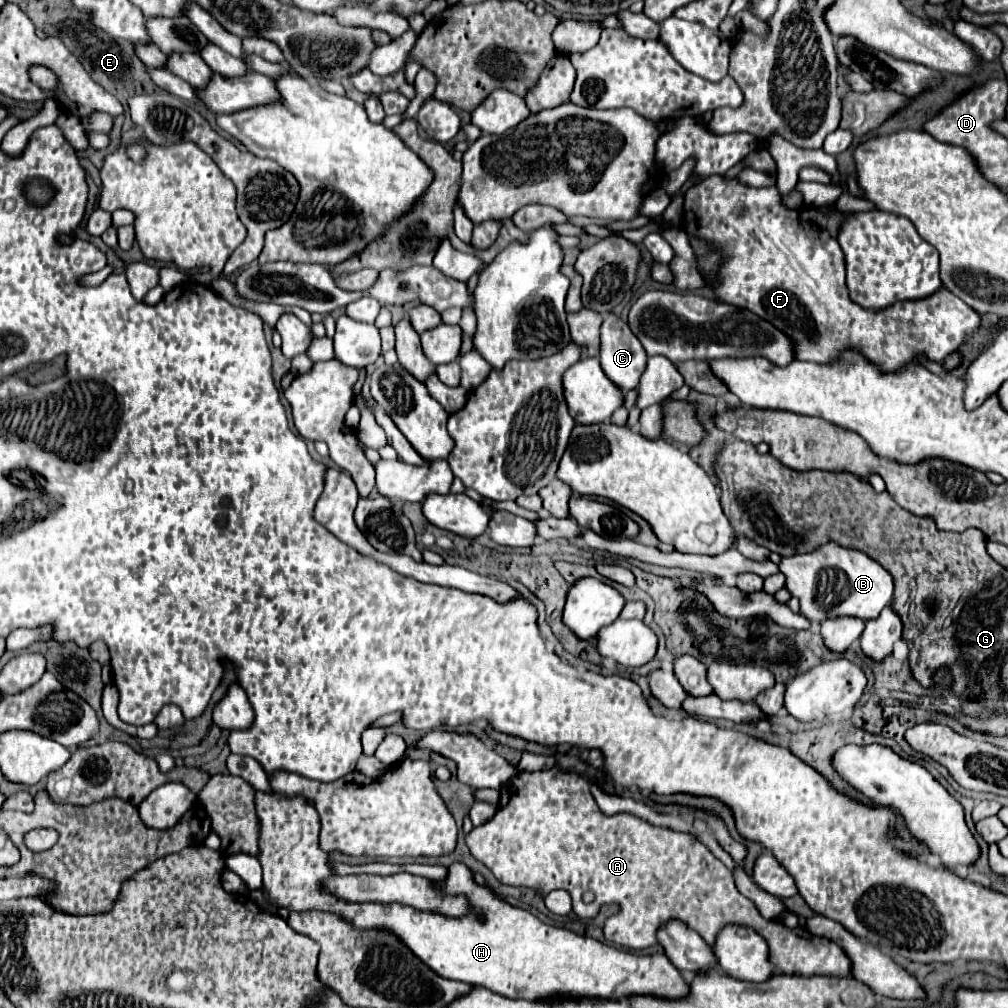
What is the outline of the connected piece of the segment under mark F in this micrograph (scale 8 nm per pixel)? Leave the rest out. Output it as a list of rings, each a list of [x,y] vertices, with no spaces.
[[[713,175],[709,177],[707,181],[699,183],[697,187],[691,187],[684,197],[684,217],[683,217],[683,229],[687,231],[688,237],[703,237],[703,239],[709,239],[711,243],[717,243],[717,247],[721,247],[727,255],[721,271],[719,271],[719,277],[721,277],[721,287],[713,289],[715,295],[719,299],[723,299],[725,303],[731,303],[735,307],[743,307],[743,309],[749,309],[753,311],[755,315],[759,315],[761,319],[773,323],[779,331],[785,331],[785,335],[789,335],[789,339],[793,339],[793,343],[797,343],[797,361],[813,361],[813,363],[821,363],[821,365],[829,365],[833,361],[837,361],[841,357],[843,351],[847,349],[853,349],[861,355],[865,355],[865,359],[869,359],[869,363],[873,361],[881,371],[885,373],[895,373],[899,369],[903,369],[905,365],[909,363],[917,363],[917,357],[923,355],[927,357],[929,361],[935,361],[935,363],[941,363],[951,351],[955,351],[963,341],[965,337],[969,337],[977,327],[979,327],[979,315],[967,307],[965,303],[961,303],[959,297],[953,297],[953,293],[949,293],[945,287],[941,287],[937,291],[937,295],[933,293],[931,297],[923,299],[923,301],[905,301],[905,303],[895,303],[893,307],[887,307],[879,313],[873,313],[873,311],[867,311],[863,309],[861,305],[853,303],[849,299],[849,291],[847,291],[847,285],[845,285],[845,261],[843,261],[843,251],[837,243],[837,229],[841,225],[841,219],[845,219],[843,213],[835,211],[833,209],[833,215],[821,215],[815,207],[805,207],[805,209],[789,209],[783,205],[781,197],[779,197],[779,191],[777,187],[749,187],[745,183],[741,183],[737,177],[729,179],[725,175]]]

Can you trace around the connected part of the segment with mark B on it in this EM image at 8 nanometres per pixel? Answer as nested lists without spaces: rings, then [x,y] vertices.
[[[827,543],[813,553],[783,557],[779,571],[785,575],[787,591],[799,599],[799,613],[811,623],[837,617],[871,621],[893,599],[893,579],[877,561],[861,551],[845,549],[835,543]]]

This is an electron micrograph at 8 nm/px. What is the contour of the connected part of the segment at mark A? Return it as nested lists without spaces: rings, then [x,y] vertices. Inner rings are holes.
[[[557,767],[539,773],[517,773],[517,777],[501,789],[495,817],[484,825],[474,827],[465,841],[472,855],[487,865],[505,885],[529,887],[543,897],[555,889],[567,891],[573,899],[573,911],[581,919],[595,917],[605,903],[617,903],[619,913],[605,921],[603,933],[607,941],[627,949],[647,949],[655,945],[659,927],[669,919],[685,923],[711,947],[715,945],[717,933],[725,925],[745,925],[765,937],[771,949],[771,963],[777,971],[785,971],[785,975],[851,977],[851,959],[847,959],[845,951],[837,943],[817,935],[813,937],[805,927],[799,927],[797,931],[783,927],[779,921],[763,919],[755,905],[737,891],[733,873],[693,835],[655,825],[651,827],[651,823],[629,813],[617,813],[611,817],[603,815],[589,791],[589,781],[575,773],[563,773]]]

